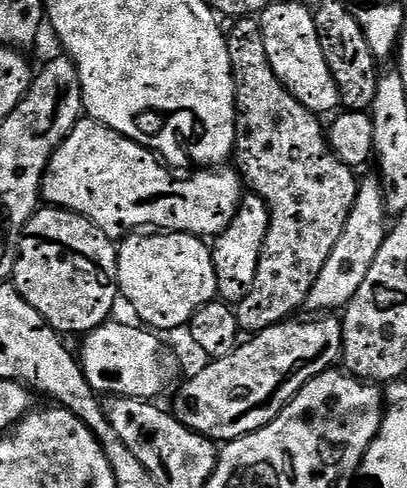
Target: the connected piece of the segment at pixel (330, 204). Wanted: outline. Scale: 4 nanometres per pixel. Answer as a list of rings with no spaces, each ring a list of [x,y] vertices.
[[[238,18],[233,24],[234,29],[229,29],[226,38],[234,75],[234,101],[238,111],[233,159],[238,160],[236,168],[245,187],[253,195],[264,198],[270,211],[268,234],[264,238],[260,262],[256,266],[256,282],[252,282],[252,290],[248,290],[244,299],[236,304],[239,329],[243,333],[253,334],[291,319],[297,313],[294,311],[305,305],[316,278],[320,278],[320,270],[324,270],[324,262],[328,262],[328,254],[332,254],[336,242],[340,242],[340,234],[356,202],[360,180],[354,177],[357,176],[355,169],[340,162],[340,158],[336,158],[330,149],[327,129],[318,121],[321,119],[296,102],[296,98],[292,98],[289,90],[276,78],[264,50],[261,23],[254,18]]]

